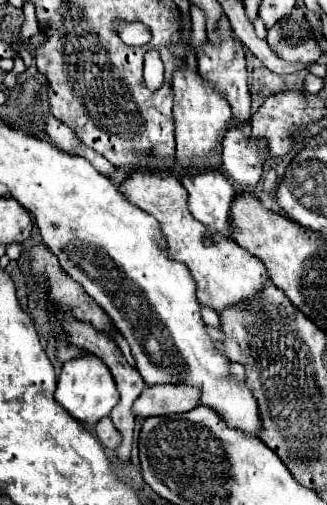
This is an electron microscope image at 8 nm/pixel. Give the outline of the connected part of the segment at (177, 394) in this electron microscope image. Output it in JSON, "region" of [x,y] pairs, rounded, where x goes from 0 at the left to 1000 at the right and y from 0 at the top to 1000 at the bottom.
{"region":[[[474,762],[450,766],[407,802],[407,818],[419,826],[474,826],[474,822],[523,822],[566,818],[609,802],[615,770],[584,762]]]}

